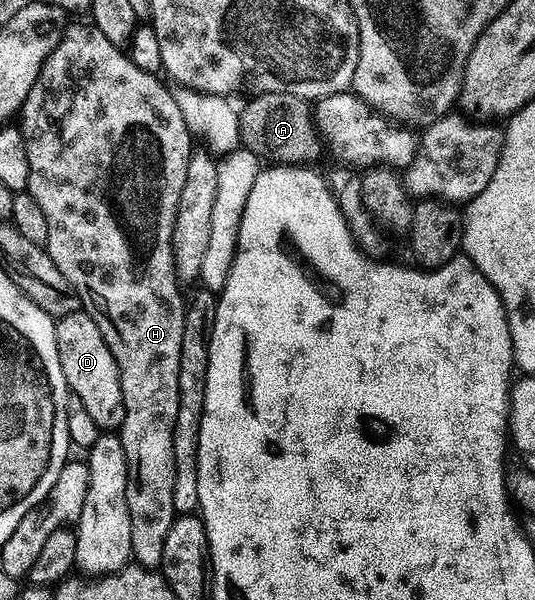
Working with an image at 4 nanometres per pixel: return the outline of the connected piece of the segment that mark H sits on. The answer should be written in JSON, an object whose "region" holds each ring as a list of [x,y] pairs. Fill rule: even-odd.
{"region":[[[92,25],[86,27],[67,26],[66,34],[52,49],[52,53],[44,61],[40,73],[36,77],[36,85],[28,89],[28,97],[20,112],[20,130],[26,148],[28,149],[28,185],[26,191],[40,205],[44,217],[48,221],[48,241],[44,244],[47,253],[56,261],[56,269],[64,273],[64,281],[72,285],[78,294],[81,310],[87,311],[96,321],[100,329],[100,337],[104,337],[104,345],[112,349],[112,357],[116,357],[116,369],[120,369],[120,381],[124,393],[124,421],[120,428],[120,438],[124,445],[124,457],[128,469],[128,521],[132,521],[133,562],[140,567],[151,569],[161,568],[164,557],[164,541],[168,537],[168,529],[172,529],[176,512],[172,505],[172,489],[176,485],[176,457],[174,456],[174,430],[176,429],[176,413],[180,397],[180,357],[184,341],[184,317],[186,316],[187,300],[182,300],[183,284],[178,282],[178,273],[172,255],[172,229],[176,225],[176,205],[180,205],[180,192],[184,189],[184,176],[188,174],[188,161],[192,150],[192,133],[184,121],[184,113],[180,113],[180,105],[175,92],[165,87],[158,75],[144,73],[137,65],[132,65],[129,54],[119,44],[108,41],[100,29]]]}

